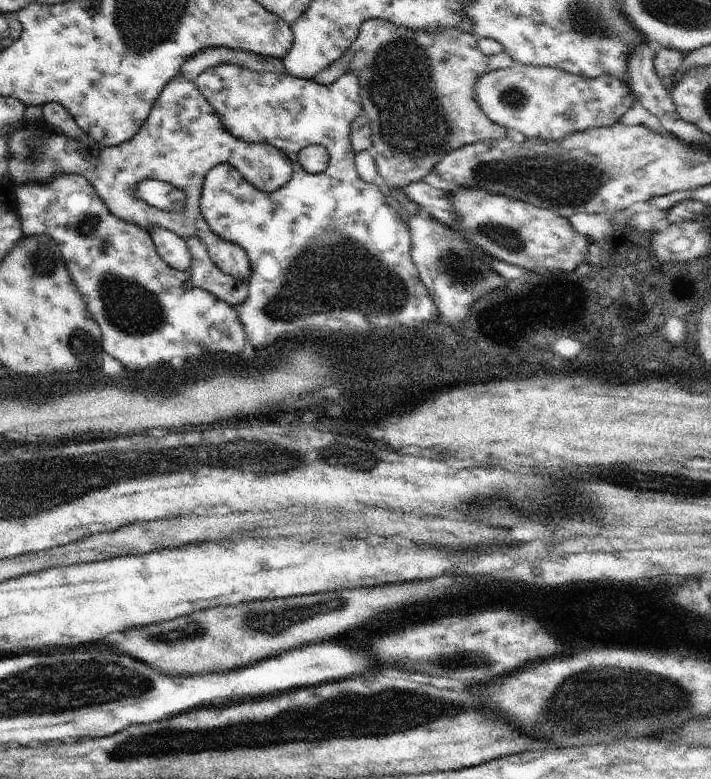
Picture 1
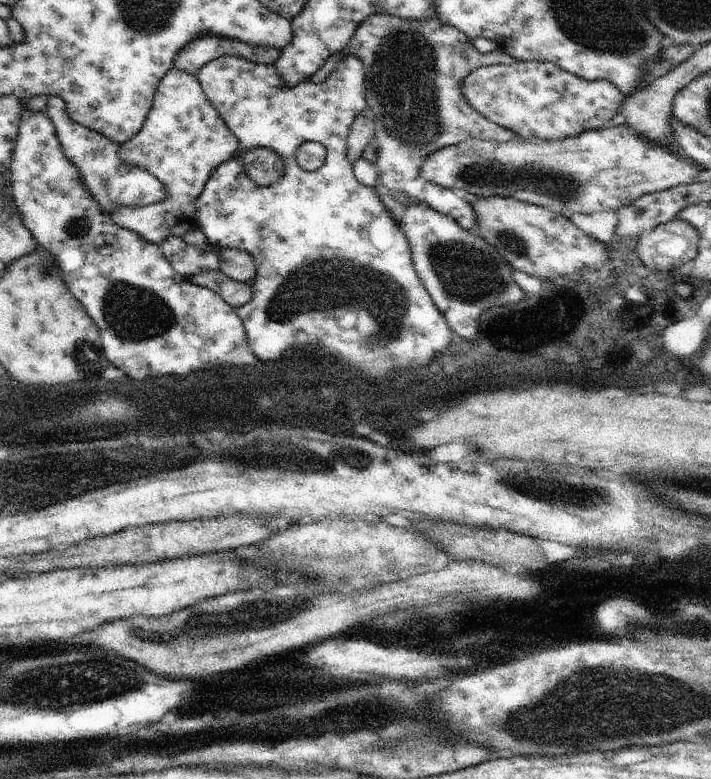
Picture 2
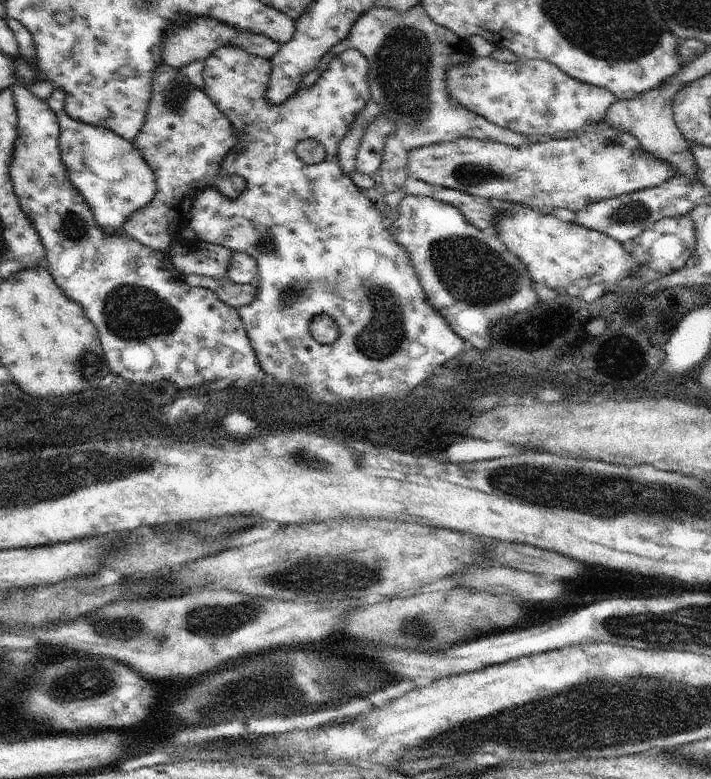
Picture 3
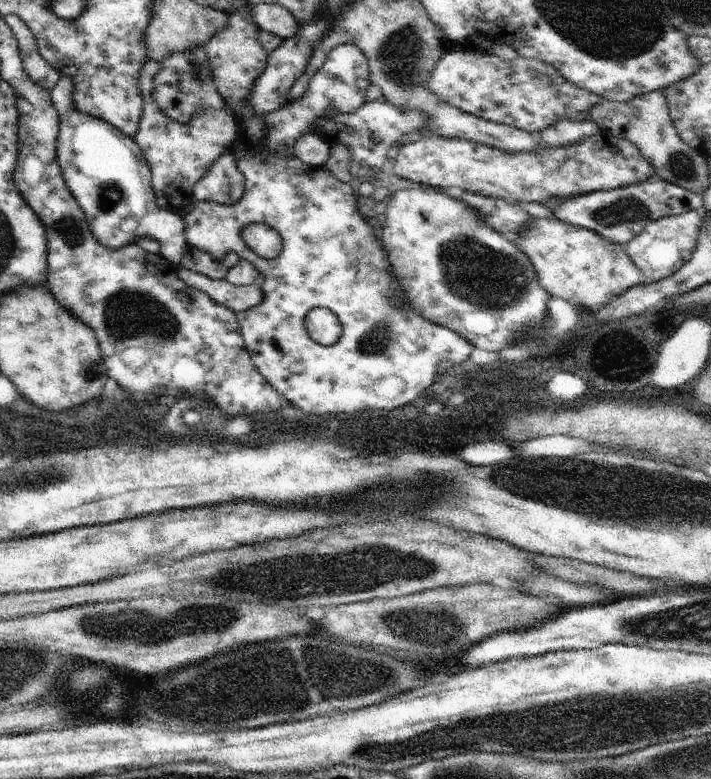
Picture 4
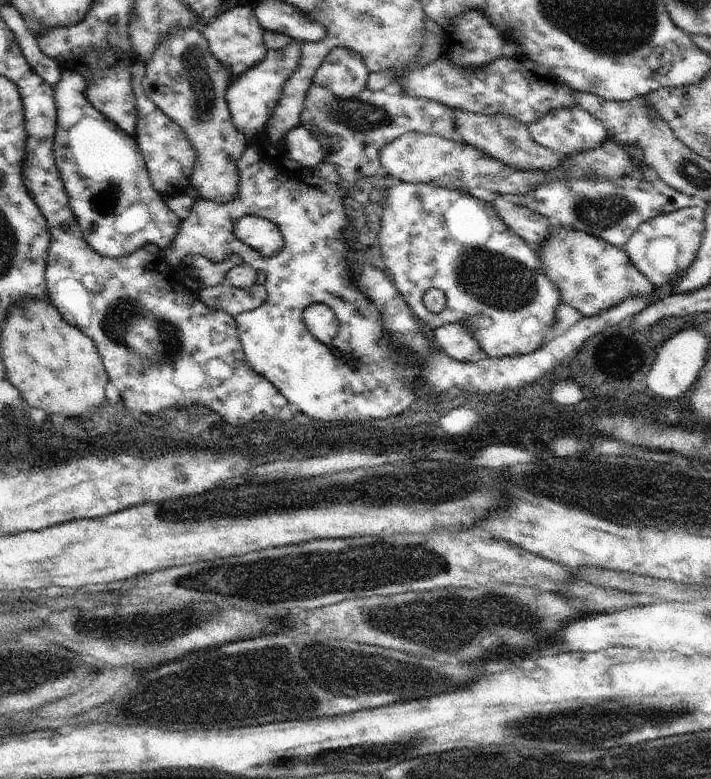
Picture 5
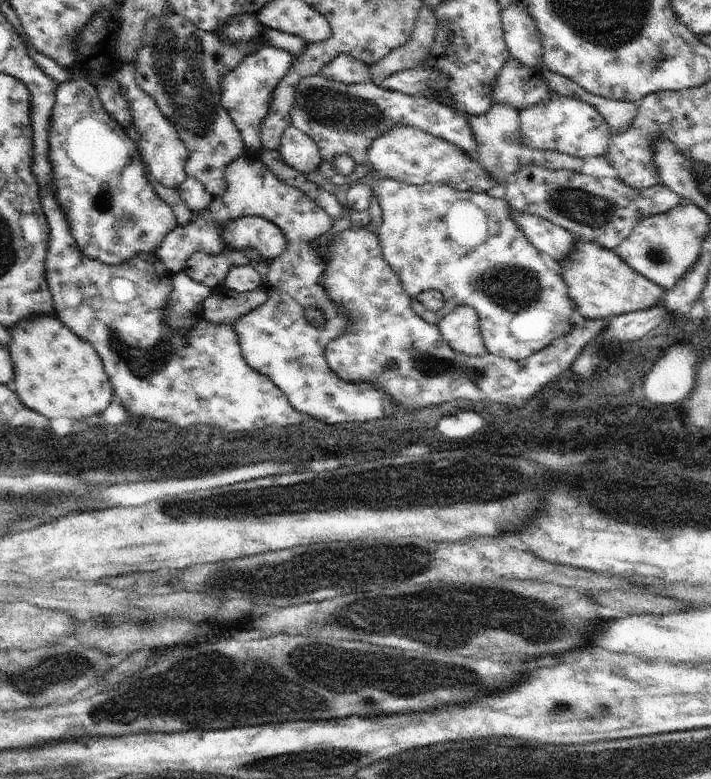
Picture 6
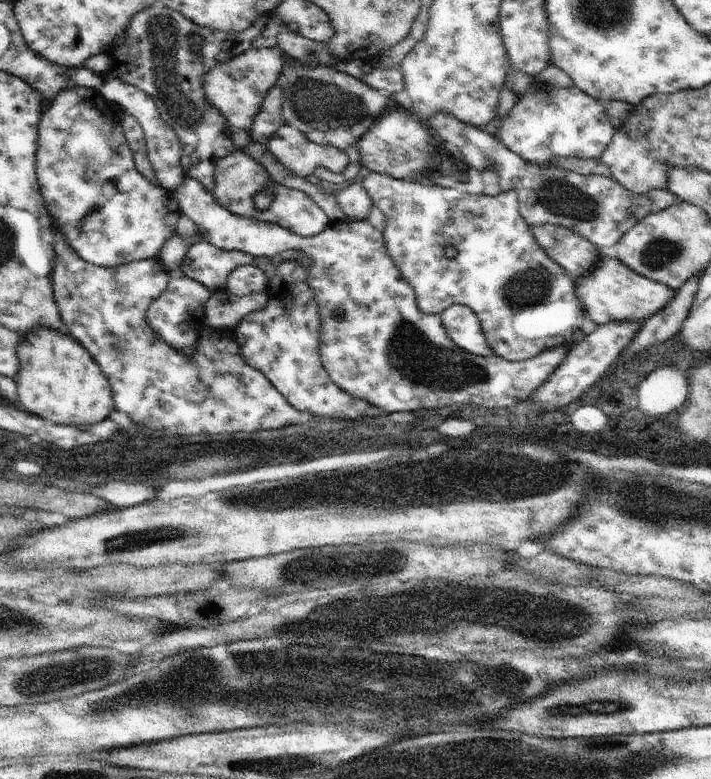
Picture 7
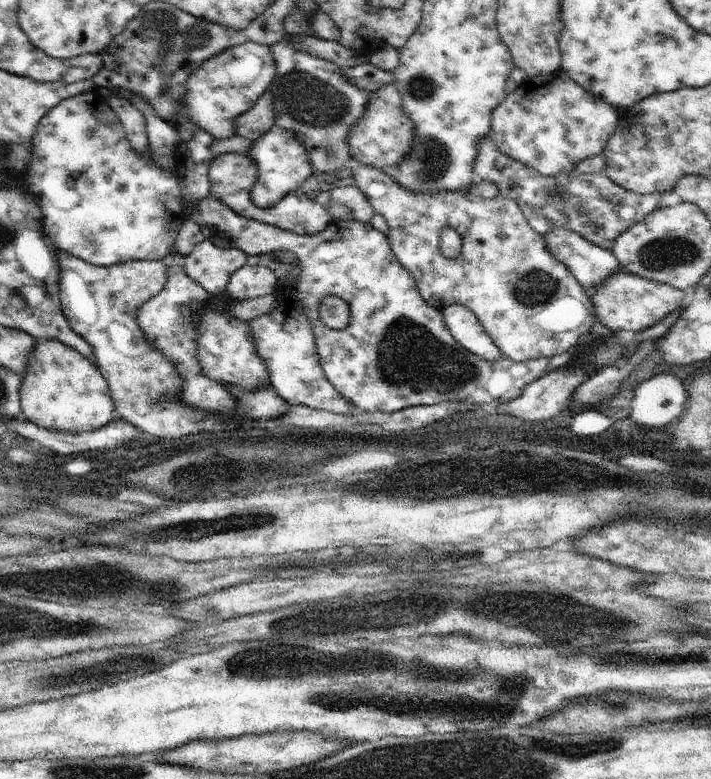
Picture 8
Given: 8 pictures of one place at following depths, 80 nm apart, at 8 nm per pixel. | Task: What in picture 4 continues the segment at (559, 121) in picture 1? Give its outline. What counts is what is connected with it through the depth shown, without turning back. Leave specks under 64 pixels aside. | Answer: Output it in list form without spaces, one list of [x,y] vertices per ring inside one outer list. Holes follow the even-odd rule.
[[[450,51],[433,70],[429,89],[464,112],[526,132],[550,128],[563,119],[582,122],[606,98],[567,81],[554,66],[518,57],[505,61],[490,52]]]

